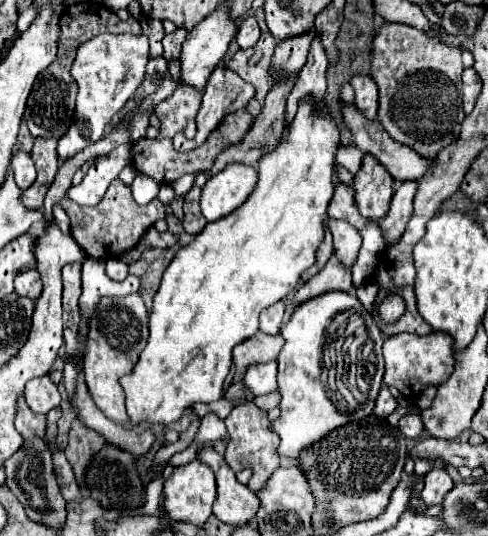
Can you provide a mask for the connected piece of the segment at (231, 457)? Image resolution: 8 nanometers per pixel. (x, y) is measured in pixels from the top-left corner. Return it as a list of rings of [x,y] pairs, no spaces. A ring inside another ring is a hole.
[[[247,402],[239,404],[225,418],[225,426],[231,436],[231,442],[225,450],[225,462],[231,466],[231,470],[234,472],[241,471],[243,468],[251,468],[253,476],[247,486],[253,492],[261,490],[261,486],[265,486],[265,482],[271,478],[273,470],[279,468],[279,456],[275,452],[277,450],[277,436],[269,430],[269,420],[267,420],[265,412],[259,410],[257,406],[251,406],[251,410],[247,410]]]

